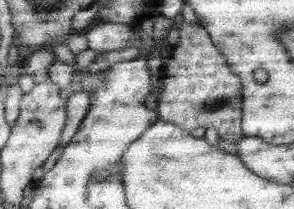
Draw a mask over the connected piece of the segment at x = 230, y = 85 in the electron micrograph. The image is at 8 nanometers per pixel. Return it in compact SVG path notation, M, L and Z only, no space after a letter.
M181 23L179 43L173 45L169 63L161 65L161 95L157 99L157 117L159 121L177 125L185 131L203 127L217 129L219 139L227 143L241 141L241 83L237 75L225 65L225 57L217 51L203 31L203 27L195 23Z

